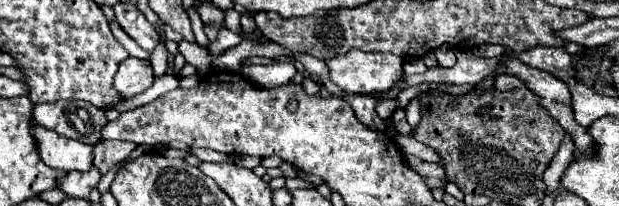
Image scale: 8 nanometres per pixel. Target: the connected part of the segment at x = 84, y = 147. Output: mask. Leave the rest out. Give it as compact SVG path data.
M38 124L32 126L32 134L36 136L36 144L40 148L40 158L48 166L56 166L60 170L78 170L86 172L94 166L94 146L60 136L56 132L48 132Z

